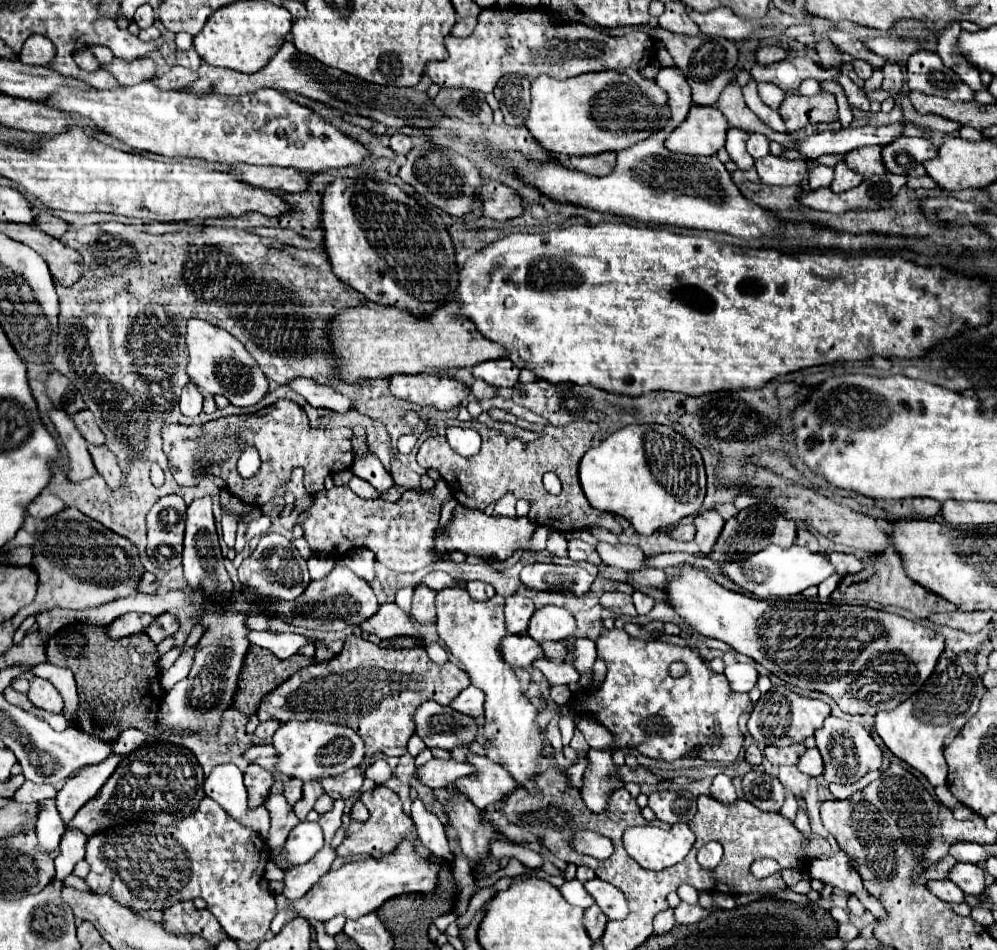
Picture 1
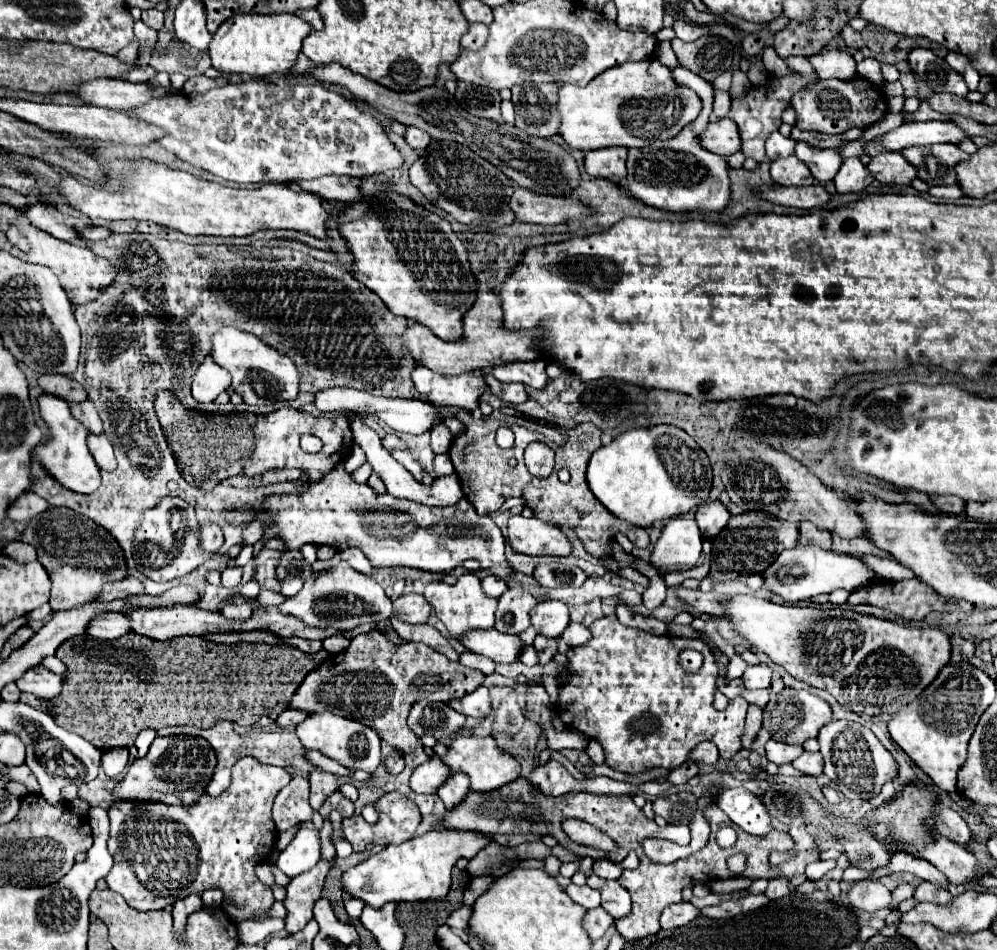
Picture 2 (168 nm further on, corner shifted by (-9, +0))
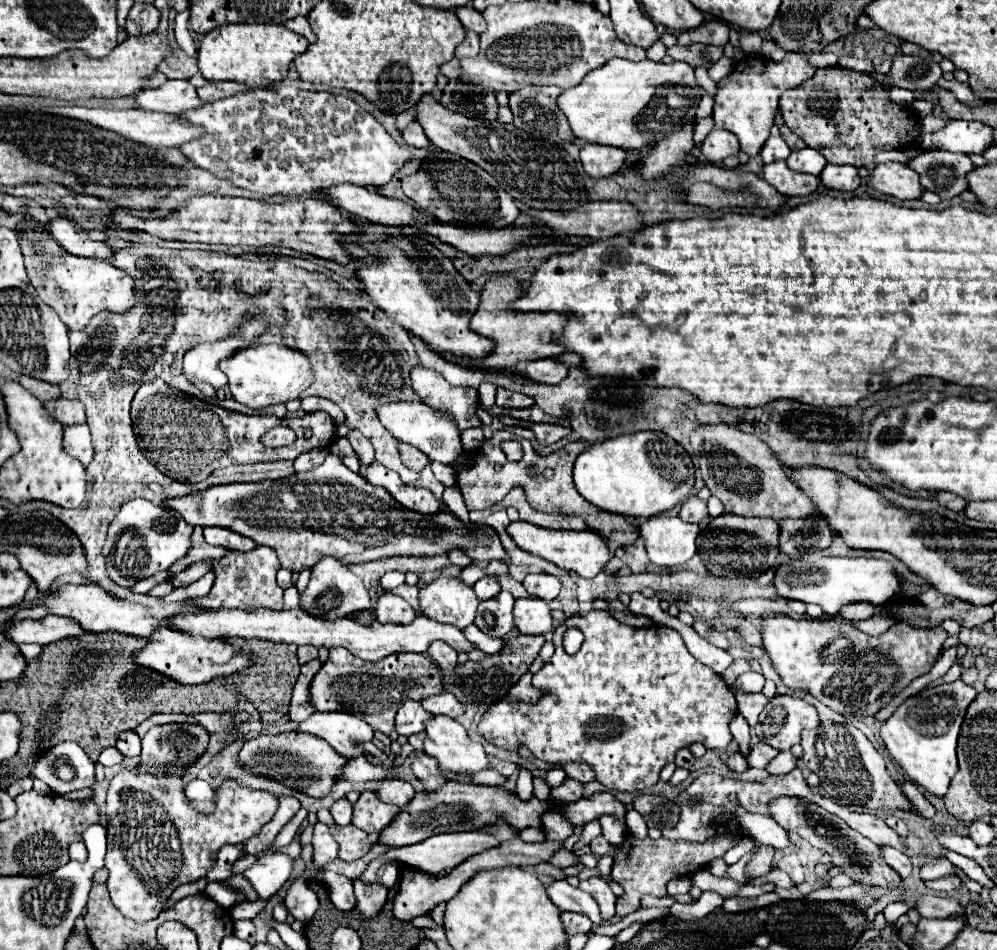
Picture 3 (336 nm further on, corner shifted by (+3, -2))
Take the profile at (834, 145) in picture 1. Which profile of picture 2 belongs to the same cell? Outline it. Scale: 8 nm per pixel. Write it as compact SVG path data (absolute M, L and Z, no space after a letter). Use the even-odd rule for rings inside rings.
M938 120L938 122L904 122L902 126L878 136L876 140L886 150L902 150L906 146L924 146L924 144L938 144L938 142L952 142L958 144L966 138L960 128L952 120Z

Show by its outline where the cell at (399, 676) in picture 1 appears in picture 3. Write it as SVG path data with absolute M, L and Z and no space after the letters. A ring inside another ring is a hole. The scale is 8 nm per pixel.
M330 648L328 662L320 668L316 678L312 680L312 706L316 706L318 712L348 710L352 714L360 714L360 718L364 718L374 730L390 734L390 730L394 728L394 716L398 710L398 702L404 702L404 700L420 702L424 696L428 694L434 696L434 694L440 694L442 690L444 688L442 688L438 666L434 666L428 654L392 654L372 664L372 662L362 662L354 658L344 648ZM370 690L386 690L390 692L386 696L394 696L396 702L368 700Z

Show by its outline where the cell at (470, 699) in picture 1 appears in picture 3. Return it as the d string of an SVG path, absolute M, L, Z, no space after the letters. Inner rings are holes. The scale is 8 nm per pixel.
M448 692L424 698L420 704L424 706L424 710L428 710L434 716L444 714L444 716L450 716L450 718L458 718L464 712L464 706L456 700L454 694L448 694Z

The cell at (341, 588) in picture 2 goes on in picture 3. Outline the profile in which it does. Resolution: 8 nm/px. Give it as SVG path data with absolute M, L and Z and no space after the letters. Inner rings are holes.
M324 556L312 568L310 584L308 584L306 592L300 596L300 608L308 610L310 614L316 614L318 618L332 620L332 618L344 618L352 612L370 610L372 598L356 574L352 574L340 560L336 560L332 556Z

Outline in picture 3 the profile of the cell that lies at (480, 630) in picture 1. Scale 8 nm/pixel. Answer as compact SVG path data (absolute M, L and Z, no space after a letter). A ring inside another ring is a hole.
M440 576L420 588L420 610L424 616L436 622L448 622L456 628L466 628L474 622L476 598L472 586L464 584L460 578Z

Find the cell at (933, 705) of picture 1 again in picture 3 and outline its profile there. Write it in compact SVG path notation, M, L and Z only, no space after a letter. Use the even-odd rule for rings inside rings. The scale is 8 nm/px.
M962 680L952 684L940 684L934 688L926 688L916 696L910 696L898 710L882 724L880 736L886 750L900 764L906 776L922 786L924 790L944 796L948 786L958 770L956 760L956 742L958 732L966 714L968 704L976 698L976 690Z

